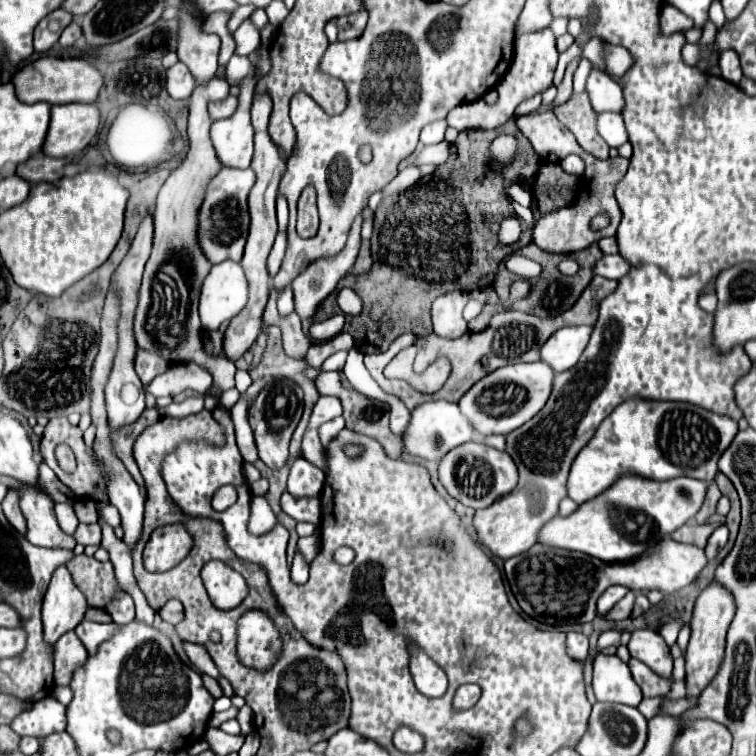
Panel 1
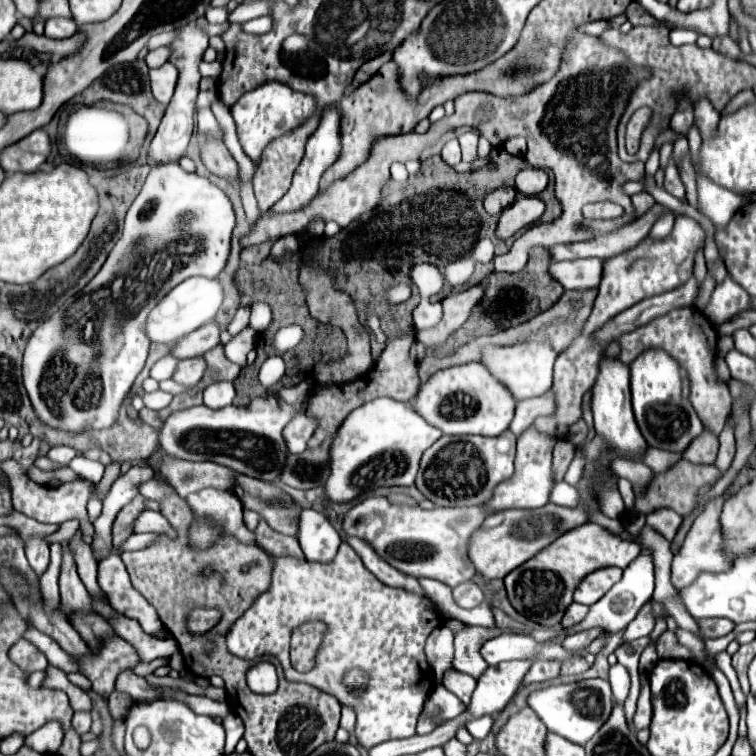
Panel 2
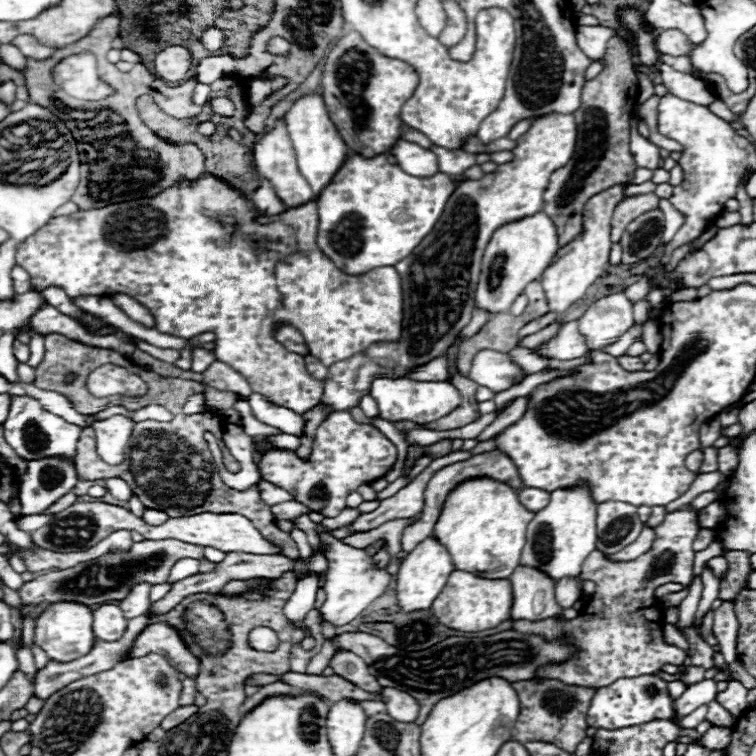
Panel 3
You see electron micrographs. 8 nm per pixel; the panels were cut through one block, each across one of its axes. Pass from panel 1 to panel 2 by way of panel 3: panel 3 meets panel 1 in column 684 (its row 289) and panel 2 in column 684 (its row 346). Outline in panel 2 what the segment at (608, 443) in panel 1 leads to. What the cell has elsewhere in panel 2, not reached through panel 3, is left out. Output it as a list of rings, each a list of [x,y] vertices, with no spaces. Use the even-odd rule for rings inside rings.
[[[644,350],[630,364],[630,388],[634,416],[648,446],[670,452],[684,452],[684,448],[702,432],[704,426],[688,400],[688,372],[666,350]]]

